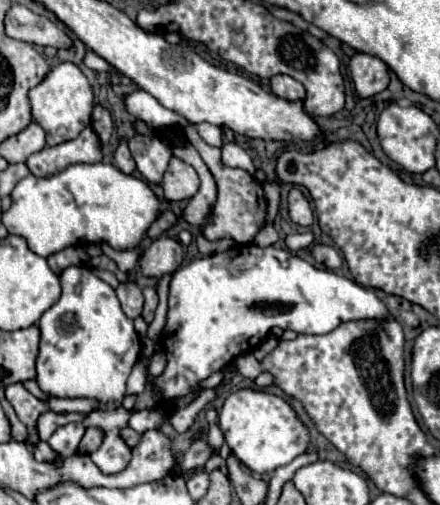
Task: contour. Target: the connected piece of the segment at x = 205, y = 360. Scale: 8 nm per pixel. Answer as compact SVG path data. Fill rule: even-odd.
M248 243L238 254L237 246L234 246L226 252L199 257L172 275L168 319L162 333L162 347L166 349L168 365L164 373L156 379L156 387L164 403L170 405L172 399L196 391L198 383L210 377L214 371L220 371L236 357L252 353L256 347L260 347L272 327L290 327L296 333L324 335L336 329L342 321L386 317L386 305L374 295L372 289L366 289L356 281L350 281L328 269L318 269L286 249L276 249L274 245L262 248Z

